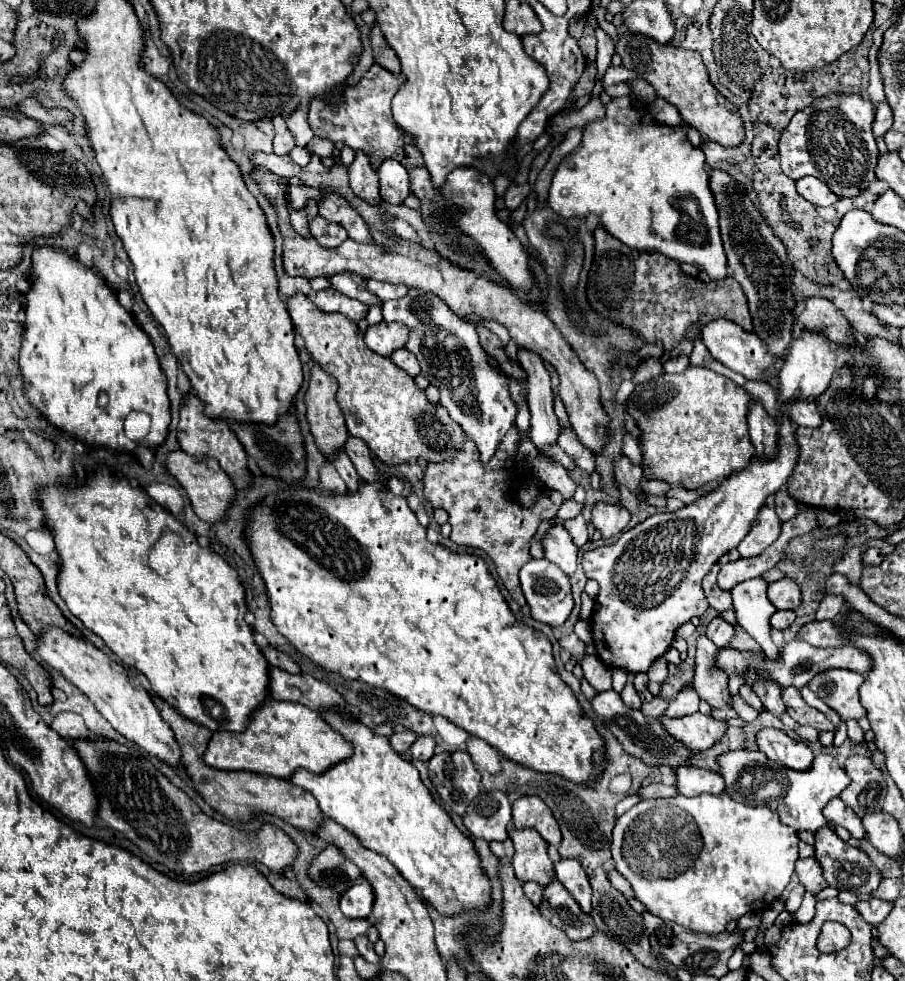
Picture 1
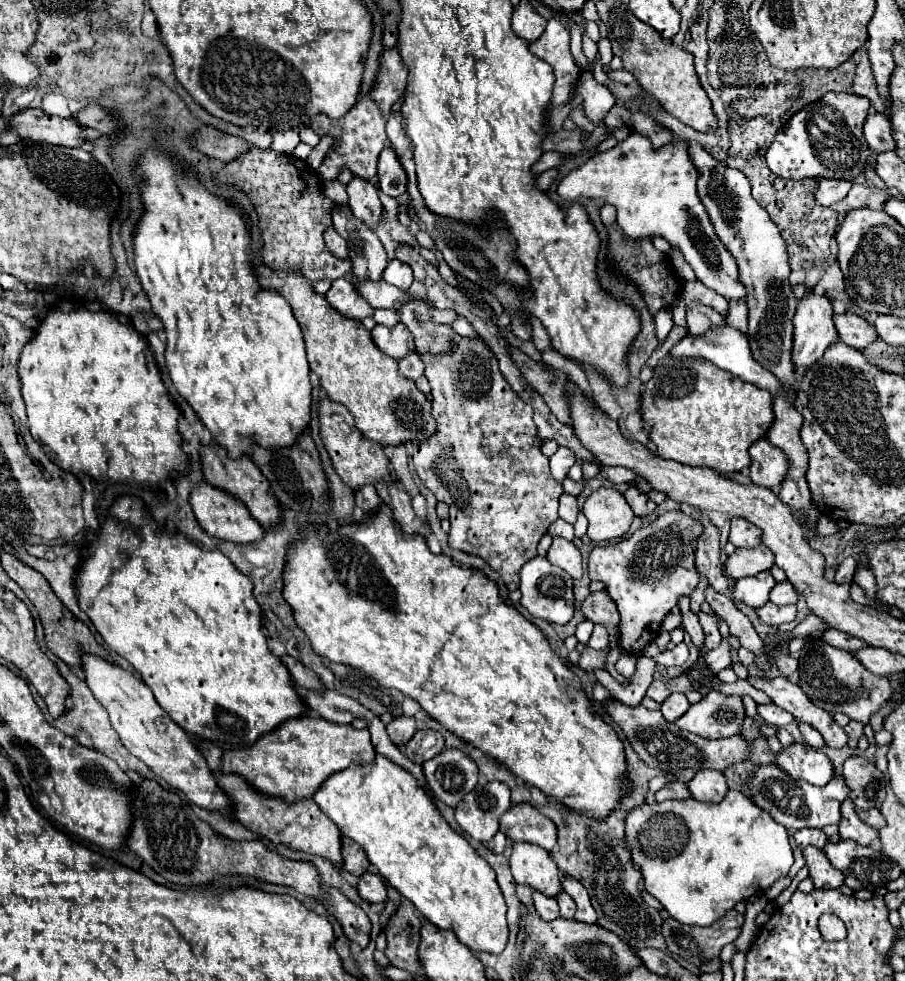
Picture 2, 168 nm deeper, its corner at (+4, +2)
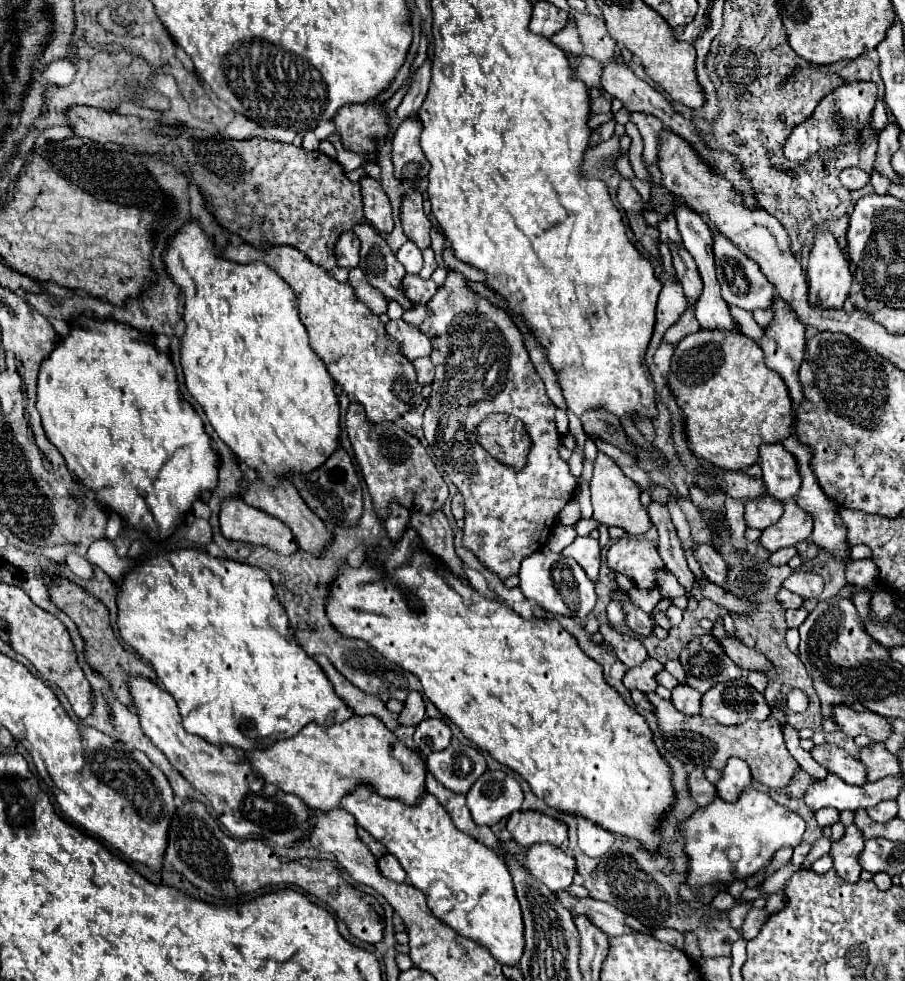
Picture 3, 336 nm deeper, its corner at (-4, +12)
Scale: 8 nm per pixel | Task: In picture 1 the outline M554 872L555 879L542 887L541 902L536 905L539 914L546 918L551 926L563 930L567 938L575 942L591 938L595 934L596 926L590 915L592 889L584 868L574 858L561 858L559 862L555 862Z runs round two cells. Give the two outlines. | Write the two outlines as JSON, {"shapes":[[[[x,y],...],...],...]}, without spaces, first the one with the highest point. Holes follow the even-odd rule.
{"shapes":[[[[561,858],[554,865],[555,879],[568,890],[586,914],[592,910],[592,889],[589,878],[574,858]]],[[[556,879],[542,887],[541,902],[536,907],[551,926],[563,930],[567,938],[575,942],[595,934],[596,926],[591,915],[581,909],[565,886]]]]}

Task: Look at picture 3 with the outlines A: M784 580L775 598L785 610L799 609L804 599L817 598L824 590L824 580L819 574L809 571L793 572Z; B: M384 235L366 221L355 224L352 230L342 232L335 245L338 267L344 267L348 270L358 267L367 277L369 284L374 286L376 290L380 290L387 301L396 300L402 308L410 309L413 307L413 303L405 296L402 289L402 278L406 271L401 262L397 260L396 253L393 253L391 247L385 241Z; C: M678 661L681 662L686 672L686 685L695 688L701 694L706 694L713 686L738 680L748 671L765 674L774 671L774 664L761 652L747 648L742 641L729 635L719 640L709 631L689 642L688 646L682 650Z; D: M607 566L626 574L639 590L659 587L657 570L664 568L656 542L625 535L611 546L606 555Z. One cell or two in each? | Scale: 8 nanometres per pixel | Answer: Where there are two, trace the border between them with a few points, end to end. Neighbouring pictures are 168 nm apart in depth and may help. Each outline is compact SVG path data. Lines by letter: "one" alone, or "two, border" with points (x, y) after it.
A: two, border (781, 587), (797, 593), (803, 599)
B: two, border (352, 230), (359, 243), (358, 266)
C: two, border (720, 640), (722, 649), (744, 672)
D: one

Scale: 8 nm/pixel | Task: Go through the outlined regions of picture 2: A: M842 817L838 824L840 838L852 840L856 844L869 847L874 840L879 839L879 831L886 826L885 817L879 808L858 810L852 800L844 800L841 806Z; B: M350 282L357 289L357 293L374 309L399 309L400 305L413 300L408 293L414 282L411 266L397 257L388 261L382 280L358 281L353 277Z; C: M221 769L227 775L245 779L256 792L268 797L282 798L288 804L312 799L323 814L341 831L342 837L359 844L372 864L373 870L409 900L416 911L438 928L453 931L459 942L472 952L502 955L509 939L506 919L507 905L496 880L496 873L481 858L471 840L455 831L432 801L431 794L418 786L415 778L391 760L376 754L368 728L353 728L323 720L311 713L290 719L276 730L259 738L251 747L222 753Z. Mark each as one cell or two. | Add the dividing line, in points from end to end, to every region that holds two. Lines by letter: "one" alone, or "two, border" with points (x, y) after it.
A: two, border (859, 810), (857, 812), (858, 817), (864, 823), (877, 830)
B: two, border (382, 280), (395, 285), (407, 291)
C: two, border (376, 754), (369, 763), (351, 763), (345, 769), (333, 773), (313, 793), (312, 799)

